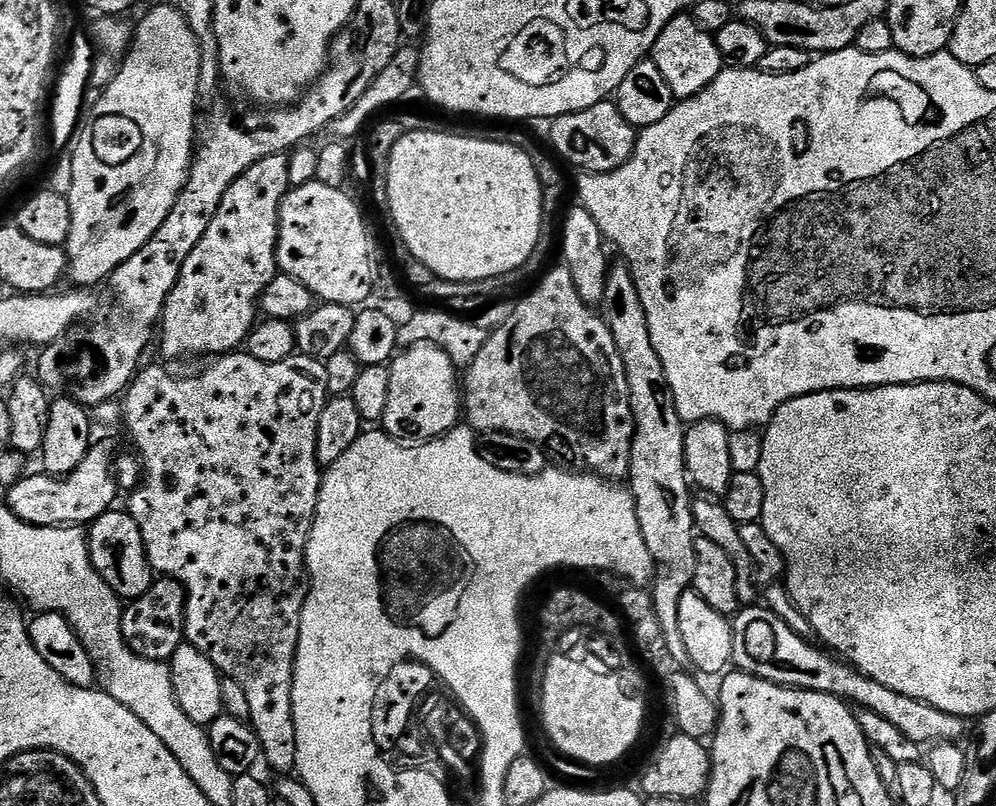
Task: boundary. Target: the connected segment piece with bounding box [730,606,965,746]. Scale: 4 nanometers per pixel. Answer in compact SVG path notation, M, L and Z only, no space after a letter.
M767 606L741 607L731 617L730 623L732 664L735 671L745 672L787 688L801 688L807 692L825 692L836 696L857 709L886 718L886 722L891 722L896 729L902 730L902 734L906 734L910 742L921 746L939 744L942 740L956 742L961 739L959 736L963 734L965 724L961 717L946 714L921 700L906 698L906 694L898 694L898 690L890 690L890 686L882 686L882 682L874 682L874 678L862 674L843 659L829 654L823 647L815 643L808 644L812 642L790 630L790 626L786 626L786 622L782 622L782 618L778 618L778 614L771 612Z

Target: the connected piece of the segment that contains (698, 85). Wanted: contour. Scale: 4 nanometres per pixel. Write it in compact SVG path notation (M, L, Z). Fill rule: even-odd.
M688 14L676 16L665 26L662 34L658 34L658 42L654 42L650 58L658 66L662 78L666 78L666 86L670 86L673 97L677 101L694 98L694 94L706 90L706 86L710 86L710 82L714 82L714 78L718 78L718 74L725 69L722 54L718 54L715 35L706 30L702 30L698 26L698 22L693 20L691 15Z

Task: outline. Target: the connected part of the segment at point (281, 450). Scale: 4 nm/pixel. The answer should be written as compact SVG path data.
M237 350L211 361L209 368L201 370L197 376L171 376L163 363L141 367L132 383L123 393L122 420L128 427L135 455L144 463L144 482L139 484L127 497L126 511L138 522L142 530L142 542L146 546L148 564L153 573L161 577L177 580L186 593L184 602L184 635L187 643L193 644L219 670L221 677L238 682L239 688L250 701L250 714L247 723L251 724L260 743L263 763L269 764L276 774L292 774L296 771L298 758L298 730L294 730L294 698L292 683L296 669L296 651L300 637L302 610L308 597L308 570L306 557L308 539L312 533L312 523L316 521L316 507L320 497L322 466L316 457L318 442L318 418L329 400L326 386L324 361L309 356L294 354L282 362L258 362L258 358L248 355L247 351Z

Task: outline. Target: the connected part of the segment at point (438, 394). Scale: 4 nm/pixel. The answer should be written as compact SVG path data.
M413 344L403 349L391 361L388 368L390 374L390 398L386 398L386 410L382 421L383 431L401 442L423 442L435 440L437 436L445 436L451 428L455 428L462 420L462 384L458 379L458 369L450 362L450 358L441 348L433 344Z

